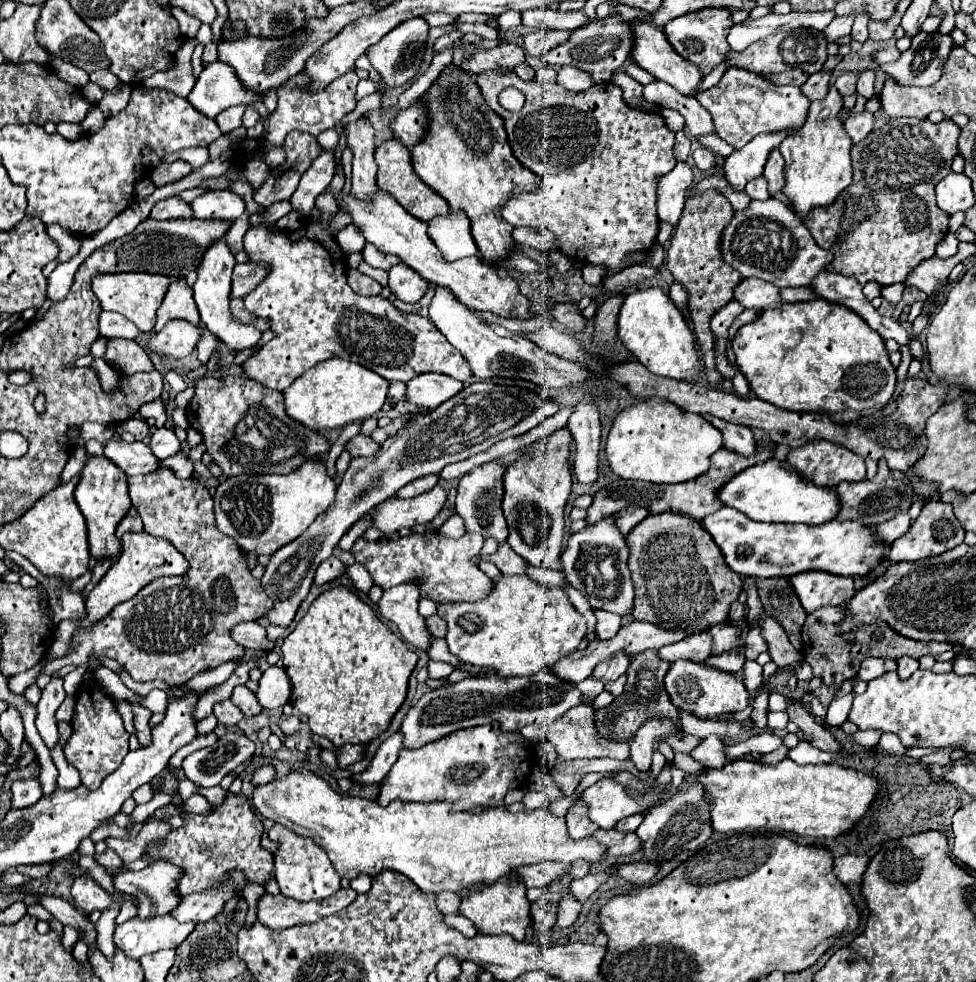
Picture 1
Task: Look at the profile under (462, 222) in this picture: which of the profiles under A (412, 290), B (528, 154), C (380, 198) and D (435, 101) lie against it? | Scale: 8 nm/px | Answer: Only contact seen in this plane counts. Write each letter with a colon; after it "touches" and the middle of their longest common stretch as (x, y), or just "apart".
A: apart
B: apart
C: touches (441, 251)
D: touches (470, 228)

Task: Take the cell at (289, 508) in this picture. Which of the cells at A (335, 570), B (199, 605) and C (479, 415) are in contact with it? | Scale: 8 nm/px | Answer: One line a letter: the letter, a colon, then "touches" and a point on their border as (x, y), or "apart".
A: apart
B: touches (221, 531)
C: touches (309, 525)

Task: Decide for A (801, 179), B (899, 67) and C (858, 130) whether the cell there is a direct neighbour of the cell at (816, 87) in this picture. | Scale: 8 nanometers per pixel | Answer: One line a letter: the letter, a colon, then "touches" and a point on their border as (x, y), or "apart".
A: touches (823, 95)
B: apart
C: apart

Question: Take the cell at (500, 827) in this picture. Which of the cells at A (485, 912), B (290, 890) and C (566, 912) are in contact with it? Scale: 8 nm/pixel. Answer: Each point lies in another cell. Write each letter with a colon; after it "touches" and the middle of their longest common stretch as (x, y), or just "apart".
A: touches (482, 883)
B: touches (313, 842)
C: apart

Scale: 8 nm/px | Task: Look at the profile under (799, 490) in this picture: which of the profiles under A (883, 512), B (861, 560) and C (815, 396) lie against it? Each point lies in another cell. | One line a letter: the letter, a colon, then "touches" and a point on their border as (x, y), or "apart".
A: touches (838, 502)
B: touches (777, 522)
C: apart

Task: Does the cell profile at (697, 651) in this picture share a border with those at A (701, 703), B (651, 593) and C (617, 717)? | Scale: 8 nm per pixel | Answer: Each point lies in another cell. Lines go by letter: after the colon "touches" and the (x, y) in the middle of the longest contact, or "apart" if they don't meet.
A: touches (687, 659)
B: touches (700, 631)
C: touches (662, 658)

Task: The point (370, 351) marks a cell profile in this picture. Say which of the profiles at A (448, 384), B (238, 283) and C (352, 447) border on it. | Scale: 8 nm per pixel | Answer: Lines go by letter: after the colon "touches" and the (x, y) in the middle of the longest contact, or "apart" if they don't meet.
A: touches (435, 372)
B: touches (265, 275)
C: apart

